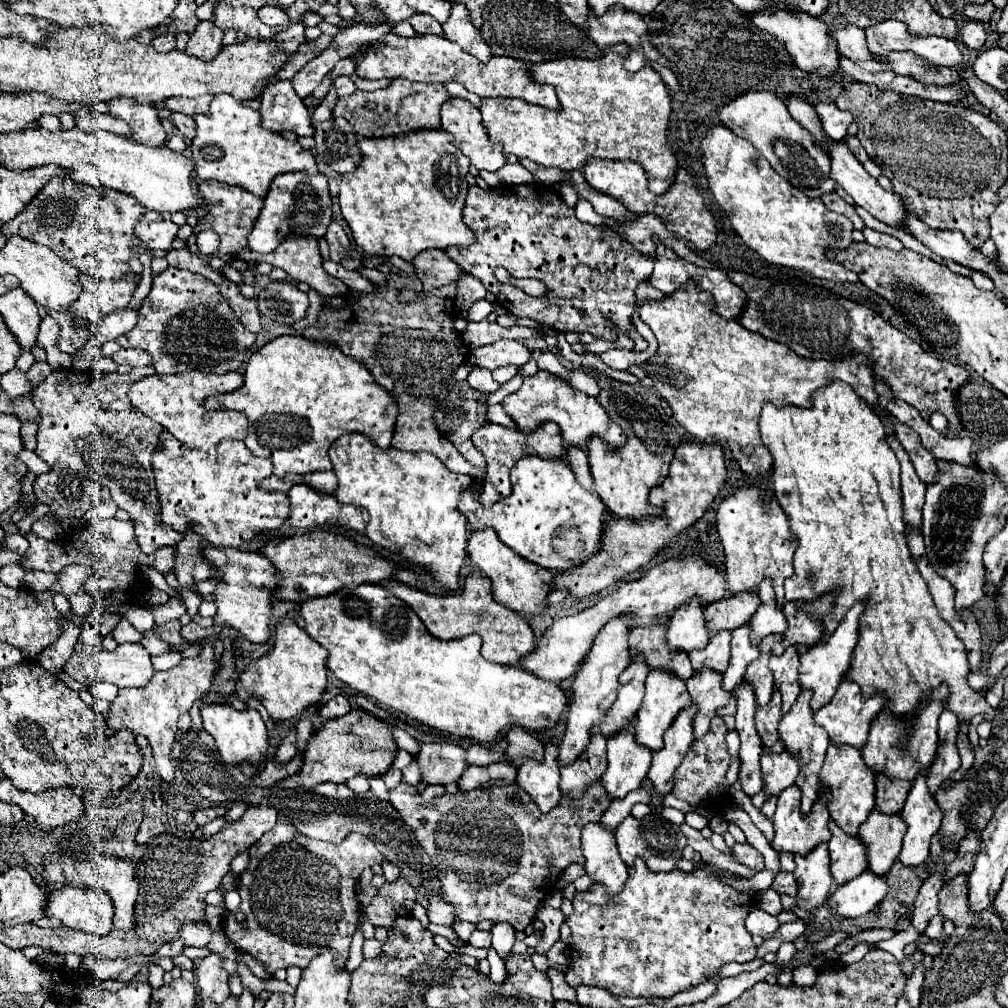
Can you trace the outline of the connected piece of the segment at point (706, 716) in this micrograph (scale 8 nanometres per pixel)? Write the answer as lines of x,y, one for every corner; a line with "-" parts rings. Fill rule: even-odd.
705,669
701,677
691,677
685,681
685,685
691,695
691,703
697,707
697,713
693,717
693,737
701,739
707,735
715,711
725,705
733,693
725,693
721,689
721,675
709,673
709,669

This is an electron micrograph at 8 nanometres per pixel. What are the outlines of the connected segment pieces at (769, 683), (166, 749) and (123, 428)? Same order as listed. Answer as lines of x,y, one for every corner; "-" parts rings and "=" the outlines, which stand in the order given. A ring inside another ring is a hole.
769,635
769,637
765,637
765,641
761,641
761,645
759,645
761,647
761,657
755,659
747,667
747,671
743,675
743,681
753,687
755,701
757,701
759,707
767,705
769,699
771,699
771,693
773,693
773,677
769,673
767,663
769,663
769,655
771,655
771,645
781,641
781,637
783,635
=
205,645
197,657
181,659
181,663
169,671
157,671
153,679
141,689
125,689
125,729
135,735
145,735
151,743
153,757
157,763
159,777
165,785
171,785
175,779
175,765
171,761
171,745
175,741
177,719
187,713
195,701
203,699
221,669
221,663
213,657
213,645
=
133,367
129,373
119,375
119,373
103,373
103,377
95,371
53,371
35,391
33,391
33,403
39,409
41,423
39,423
39,433
37,433
37,449
35,453
49,463
55,471
83,471
89,477
93,477
97,483
109,487
113,501
119,505
119,509
127,511
133,525
135,525
135,535
139,549
145,555
153,555
159,547
175,547
183,535
173,531
169,525
159,521
161,517
161,507
159,507
159,497
155,489
155,477
153,477
153,465
151,465
151,455
159,445
159,435
163,433
163,427
145,417
141,411
131,407
131,401
127,397
129,387
143,379
155,375
155,369
149,367
-
125,461
133,461
133,469
125,473

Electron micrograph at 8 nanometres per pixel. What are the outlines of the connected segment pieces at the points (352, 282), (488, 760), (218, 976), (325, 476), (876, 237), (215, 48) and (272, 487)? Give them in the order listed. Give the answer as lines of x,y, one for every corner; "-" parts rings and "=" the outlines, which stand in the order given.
325,261
323,267
327,269
329,275
341,279
351,289
357,289
357,291
363,291
363,293
375,293
377,291
377,287
357,271
345,271
343,267
337,267
337,263
333,263
333,261
=
505,741
499,745
471,745
467,749
465,761
467,765
491,765
503,759
505,753
=
209,955
205,959
197,959
193,965
199,999
211,999
215,1005
221,1005
229,997
227,973
221,969
221,963
221,957
=
317,471
317,473
307,473
307,475
291,475
295,483
311,485
315,491
321,495
333,495
337,489
337,477
333,471
=
869,227
863,229
863,235
865,235
865,241
873,247
889,247
893,251
901,251
903,249
903,243
893,237
893,235
887,235
887,233
879,233
879,231
873,231
=
203,21
191,33
185,53
193,55
193,57
199,57
201,61
211,61
223,49
221,39
223,39
223,31
217,25
209,23
209,21
=
271,475
269,479
265,479
265,481
261,481
261,489
265,489
265,485
267,485
267,491
283,491
283,493
287,493
291,487
287,487
287,483
281,483
283,479
279,479
279,477
275,477
275,475

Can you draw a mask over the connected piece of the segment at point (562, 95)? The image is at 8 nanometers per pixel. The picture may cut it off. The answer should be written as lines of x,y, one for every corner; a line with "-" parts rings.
615,45
601,61
585,61
575,57
565,57
557,61
545,61
541,65
533,65
533,73
539,83
549,83
557,89
559,103
563,109
559,113
531,105
518,98
483,98
481,115
485,127
489,131
489,139
493,143
503,145
503,153
513,153
517,157
529,157
531,161
545,165
545,167
561,167
561,169
581,169
589,157
601,159
631,159
645,167
649,189
655,195
667,193
667,189
675,181
677,173
677,157
667,141
669,129
669,115
671,115
671,95
667,85
663,83
661,75
645,65
637,73
629,73
623,63
627,57
627,45

